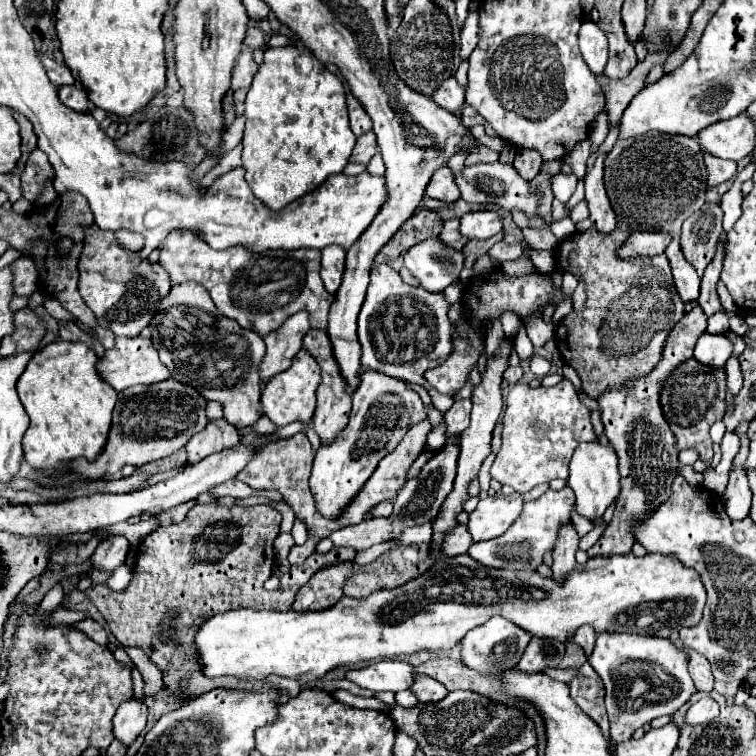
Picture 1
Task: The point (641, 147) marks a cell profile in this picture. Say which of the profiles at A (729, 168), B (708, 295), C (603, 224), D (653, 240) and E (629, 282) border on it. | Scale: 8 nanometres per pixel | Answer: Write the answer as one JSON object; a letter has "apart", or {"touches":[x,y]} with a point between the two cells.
{"A":{"touches":[706,168]},"B":{"touches":[700,288]},"C":{"touches":[606,189]},"D":{"touches":[658,232]},"E":{"touches":[673,278]}}

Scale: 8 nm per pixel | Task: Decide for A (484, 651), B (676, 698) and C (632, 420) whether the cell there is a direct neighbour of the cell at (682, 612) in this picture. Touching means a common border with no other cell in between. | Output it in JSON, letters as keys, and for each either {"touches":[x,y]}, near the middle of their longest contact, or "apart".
{"A":{"touches":[503,617]},"B":{"touches":[634,633]},"C":{"touches":[610,555]}}

